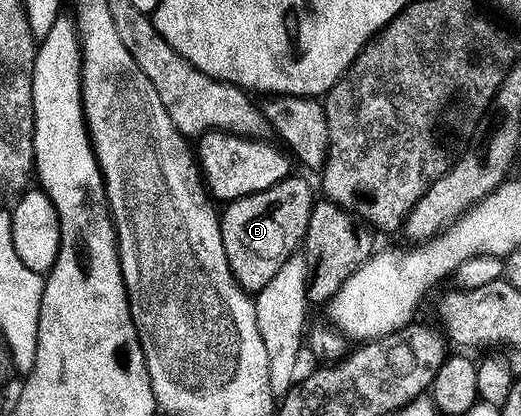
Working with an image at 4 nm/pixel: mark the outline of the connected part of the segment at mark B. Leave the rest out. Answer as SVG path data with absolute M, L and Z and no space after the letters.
M288 176L272 188L261 190L225 203L218 227L226 253L226 263L239 286L247 292L260 291L276 272L280 271L291 254L299 249L306 236L308 216L312 212L316 195L302 178Z

